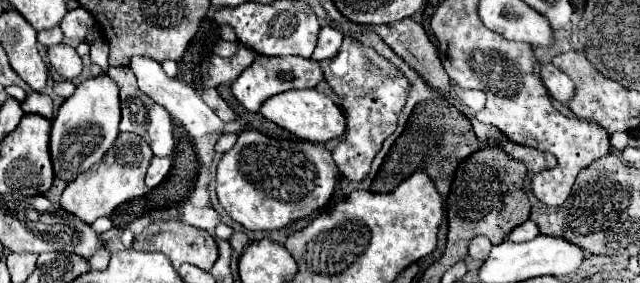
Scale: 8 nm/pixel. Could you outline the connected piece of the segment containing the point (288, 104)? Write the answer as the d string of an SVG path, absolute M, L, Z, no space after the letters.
M289 90L275 94L273 98L265 100L259 112L277 126L293 132L297 138L309 142L329 142L345 132L345 116L341 114L341 108L329 96L317 90Z

